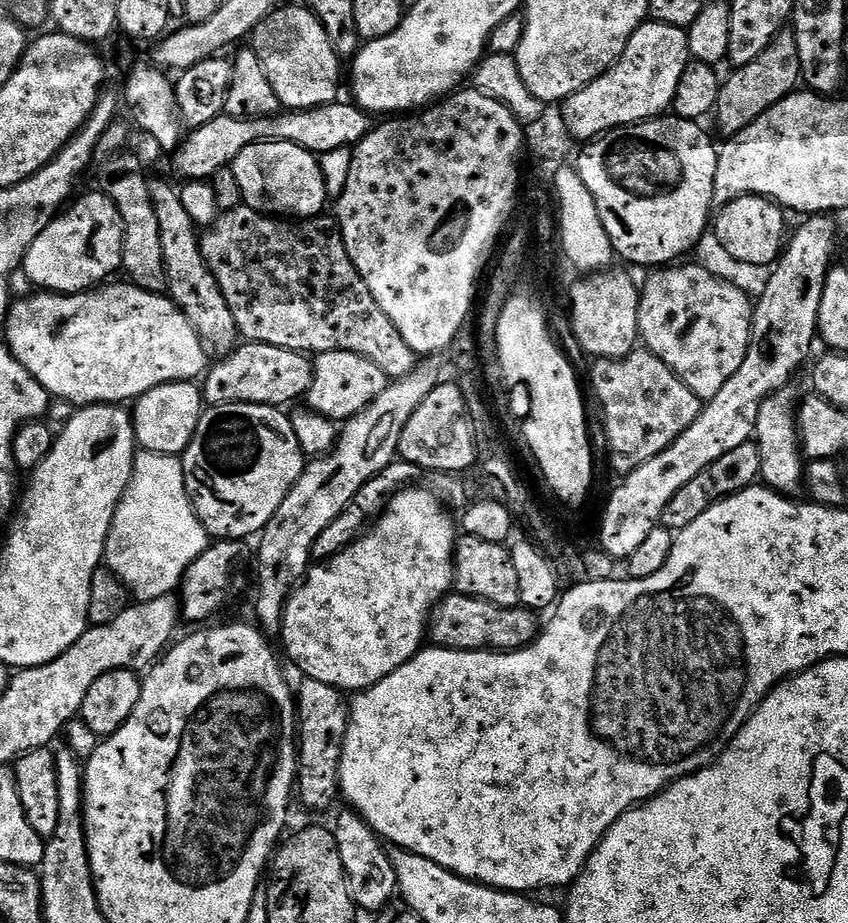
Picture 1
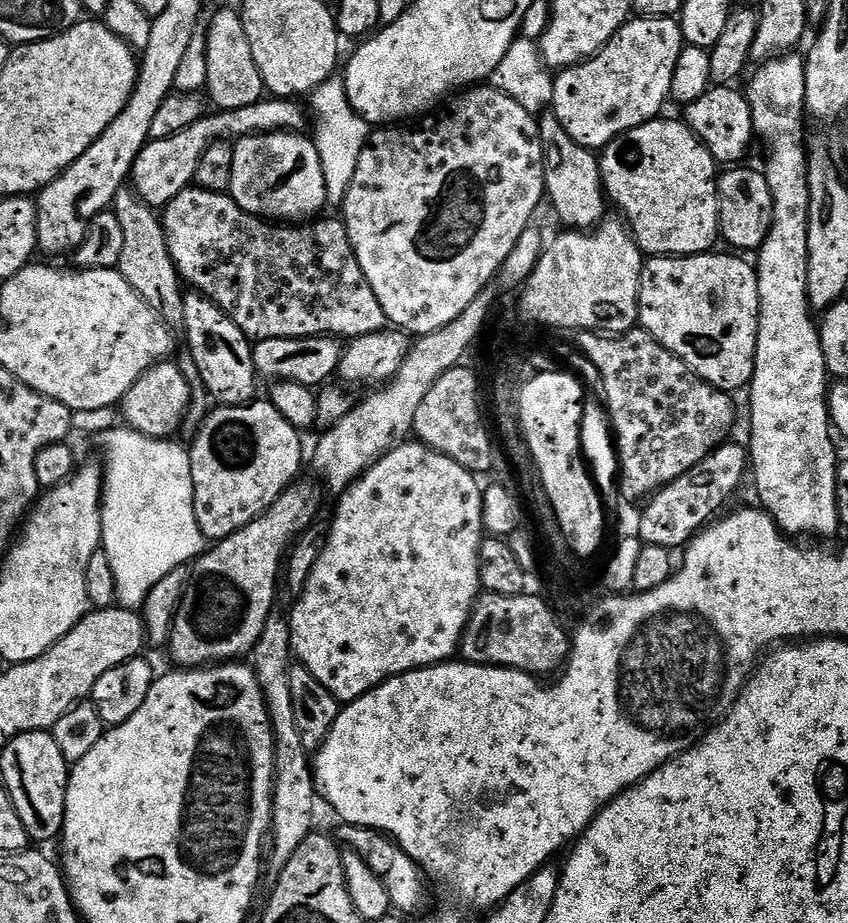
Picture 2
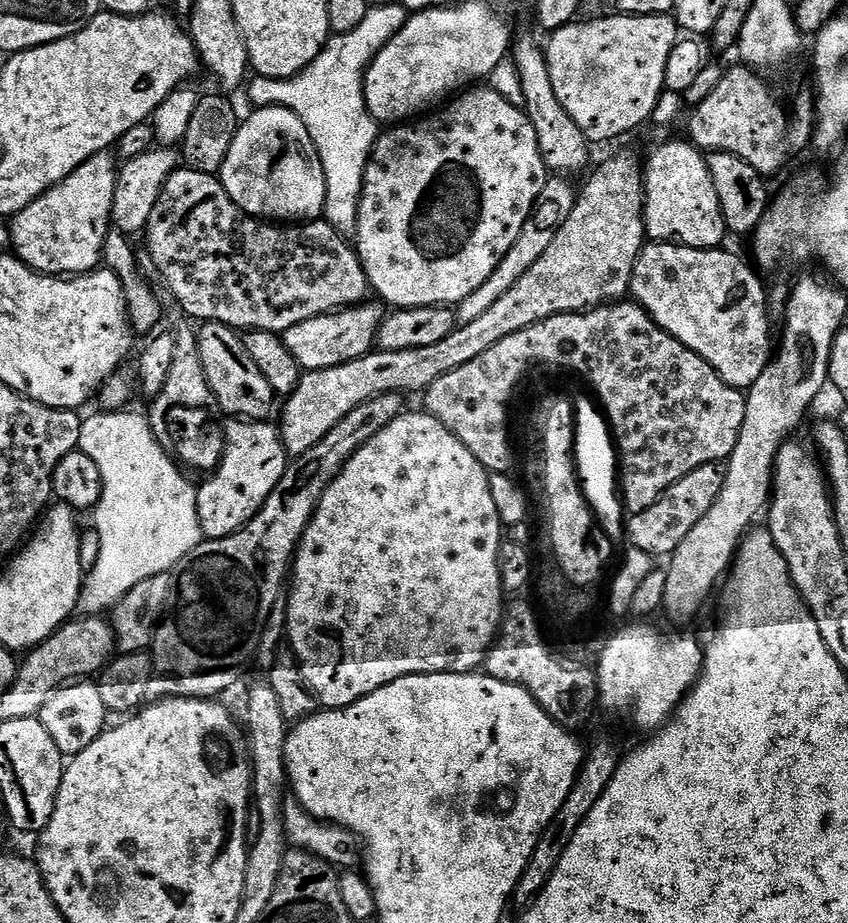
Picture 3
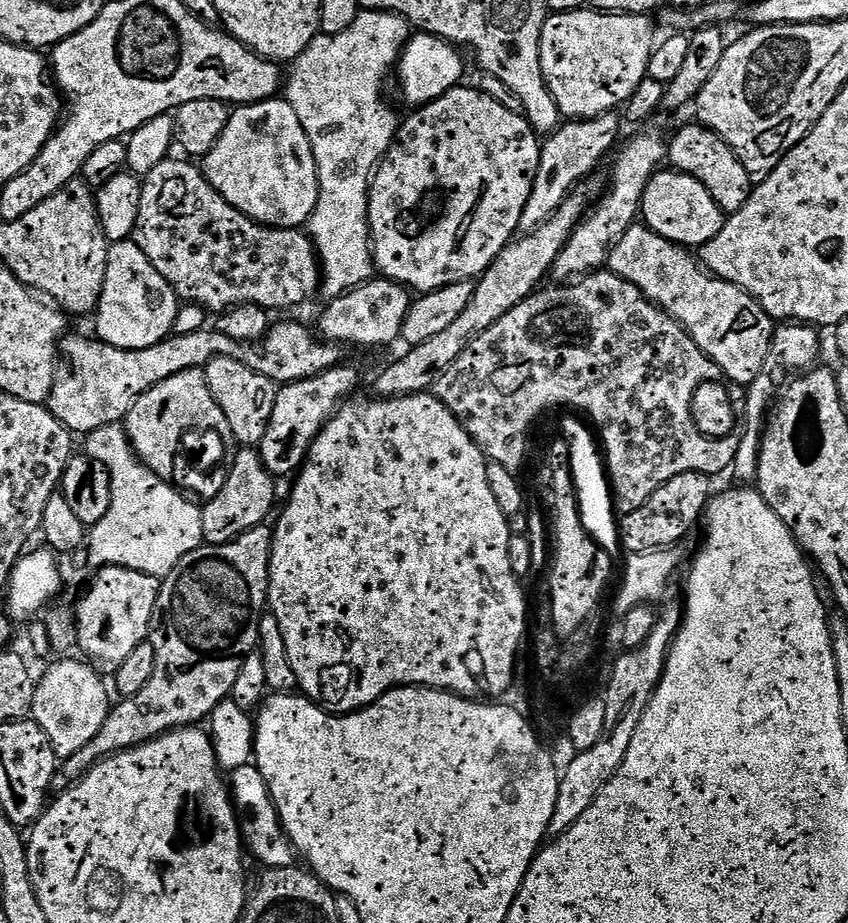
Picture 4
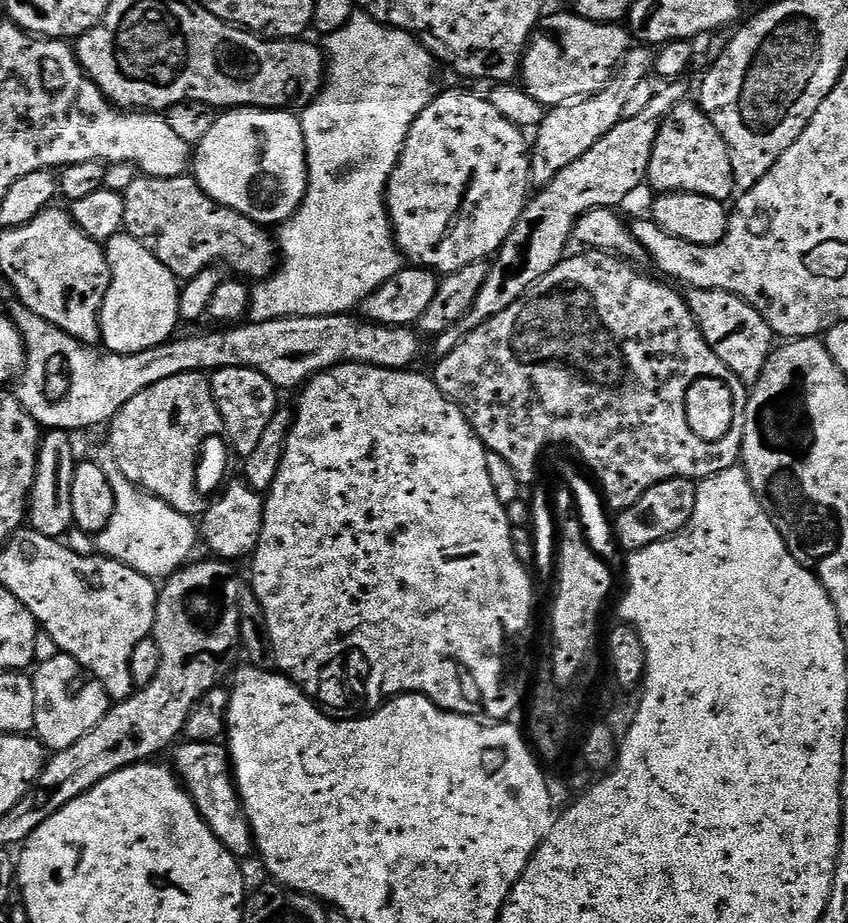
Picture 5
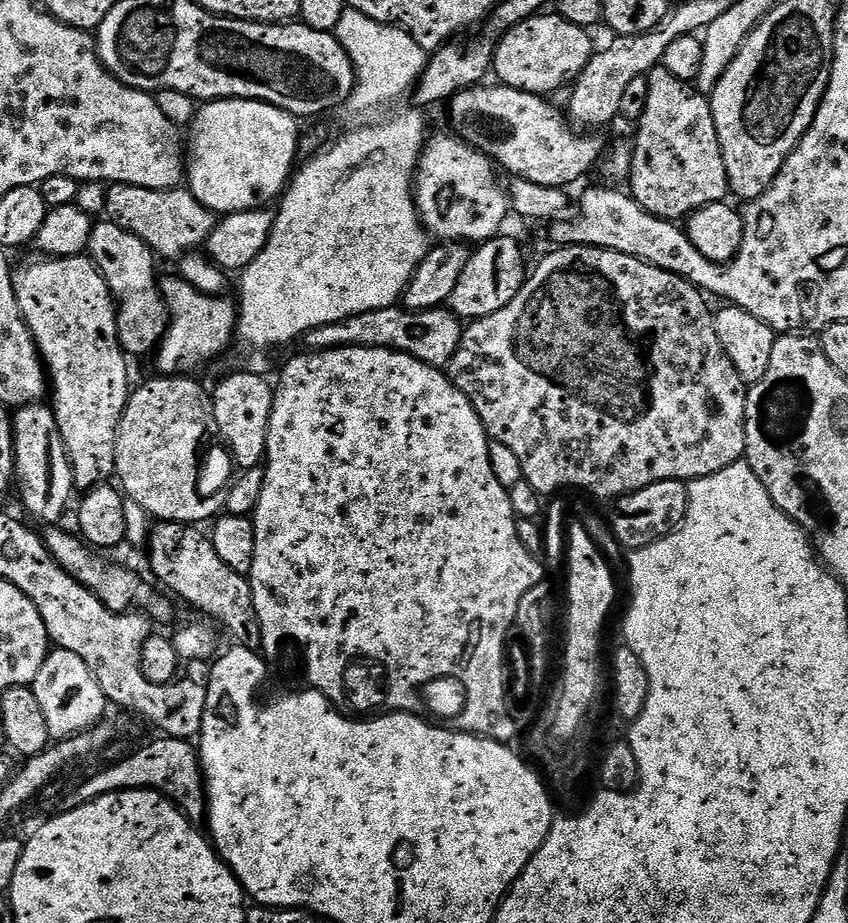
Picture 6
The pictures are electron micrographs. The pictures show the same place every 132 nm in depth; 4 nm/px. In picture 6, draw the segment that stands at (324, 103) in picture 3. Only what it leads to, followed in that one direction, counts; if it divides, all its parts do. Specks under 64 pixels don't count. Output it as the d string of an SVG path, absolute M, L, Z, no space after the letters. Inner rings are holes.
M347 7L342 14L342 22L338 22L334 35L348 52L348 57L352 60L352 65L356 71L354 96L357 101L360 99L364 104L388 104L391 100L402 99L407 92L409 95L415 89L424 72L426 53L422 46L418 46L418 42L414 42L410 33L404 32L394 24L383 24L358 10ZM400 112L381 124L346 133L333 148L313 155L309 159L313 160L293 175L279 201L276 221L262 254L239 277L238 344L249 356L247 371L267 377L264 352L272 352L279 344L288 344L299 336L307 337L318 326L330 326L354 314L401 303L414 270L418 270L430 247L414 195L416 165L425 143L423 114Z

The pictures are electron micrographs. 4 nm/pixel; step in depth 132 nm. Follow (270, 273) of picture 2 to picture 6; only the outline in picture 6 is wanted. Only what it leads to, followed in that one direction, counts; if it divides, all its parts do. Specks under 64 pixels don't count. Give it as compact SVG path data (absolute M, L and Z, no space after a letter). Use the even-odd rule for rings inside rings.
M112 184L106 198L106 216L111 223L122 226L122 230L130 230L130 234L142 238L157 257L165 256L172 262L207 245L218 221L217 213L202 206L202 202L198 202L198 198L184 186L150 190L142 186Z

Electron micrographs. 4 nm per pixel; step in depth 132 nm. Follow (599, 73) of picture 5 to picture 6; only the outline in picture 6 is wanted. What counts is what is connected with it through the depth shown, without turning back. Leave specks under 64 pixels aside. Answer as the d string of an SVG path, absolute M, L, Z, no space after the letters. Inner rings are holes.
M552 14L549 20L546 17L530 17L505 32L495 45L492 72L503 87L547 97L552 94L548 92L556 92L564 83L575 81L586 62L590 62L594 45L588 37L589 29L574 26L574 22L566 22L559 14Z

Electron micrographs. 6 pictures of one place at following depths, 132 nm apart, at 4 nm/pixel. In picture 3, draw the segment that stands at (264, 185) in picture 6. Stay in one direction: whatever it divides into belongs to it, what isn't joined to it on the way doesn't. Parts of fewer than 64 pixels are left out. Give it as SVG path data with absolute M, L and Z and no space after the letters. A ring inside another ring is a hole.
M260 106L257 112L243 117L234 142L230 142L230 154L220 167L218 179L226 194L244 211L246 216L255 216L265 222L311 222L321 219L326 206L326 174L322 162L302 118L289 108Z

